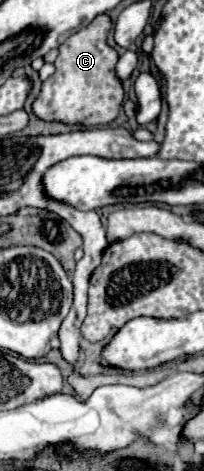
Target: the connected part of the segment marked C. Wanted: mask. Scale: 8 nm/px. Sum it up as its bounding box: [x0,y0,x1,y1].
[32,16,122,126]

